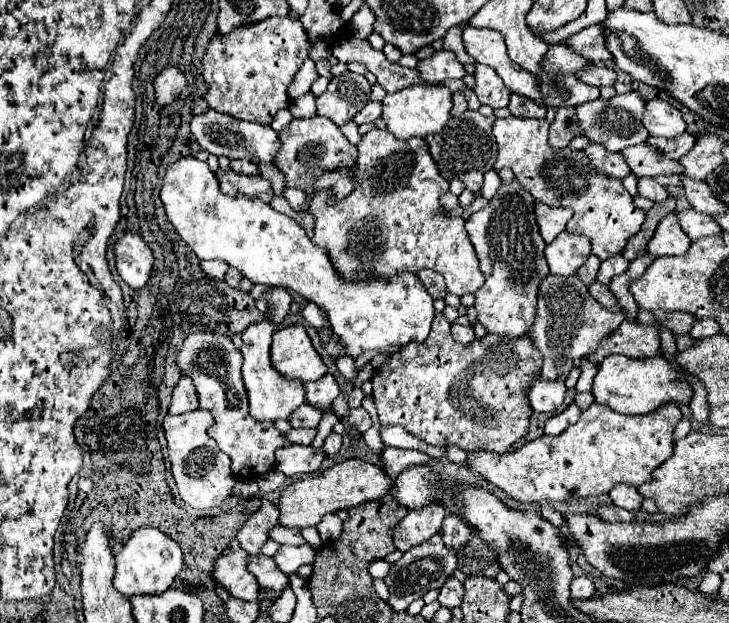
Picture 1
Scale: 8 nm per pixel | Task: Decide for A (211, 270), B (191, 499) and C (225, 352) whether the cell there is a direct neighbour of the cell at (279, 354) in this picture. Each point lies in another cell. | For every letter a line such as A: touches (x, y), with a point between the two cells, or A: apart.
A: apart
B: apart
C: apart

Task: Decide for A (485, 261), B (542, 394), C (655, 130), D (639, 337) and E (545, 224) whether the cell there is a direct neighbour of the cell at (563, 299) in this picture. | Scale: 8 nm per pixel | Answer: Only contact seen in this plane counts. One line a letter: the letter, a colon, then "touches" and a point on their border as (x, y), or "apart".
A: touches (536, 303)
B: touches (550, 381)
C: apart
D: touches (604, 336)
E: apart

